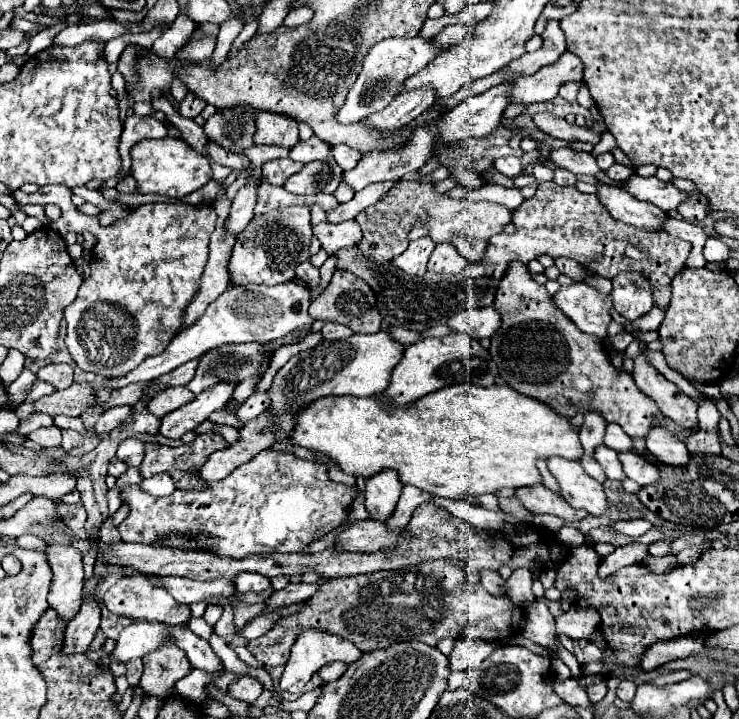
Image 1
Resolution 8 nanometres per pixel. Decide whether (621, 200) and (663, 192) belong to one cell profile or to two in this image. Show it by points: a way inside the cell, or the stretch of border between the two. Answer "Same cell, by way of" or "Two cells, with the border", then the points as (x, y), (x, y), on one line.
Two cells, with the border (624, 187), (637, 199), (653, 203), (661, 211), (666, 211), (667, 213)

